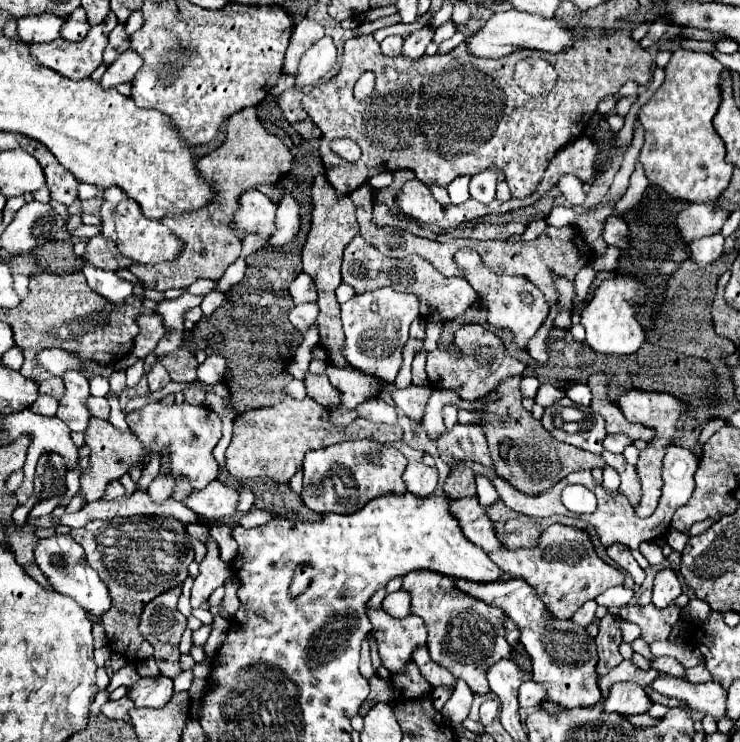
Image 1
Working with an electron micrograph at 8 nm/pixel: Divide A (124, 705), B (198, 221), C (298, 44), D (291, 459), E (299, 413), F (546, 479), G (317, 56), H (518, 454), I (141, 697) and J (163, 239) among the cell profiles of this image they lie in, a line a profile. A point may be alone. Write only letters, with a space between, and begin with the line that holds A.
A
B
C
D E
F H
G
I
J

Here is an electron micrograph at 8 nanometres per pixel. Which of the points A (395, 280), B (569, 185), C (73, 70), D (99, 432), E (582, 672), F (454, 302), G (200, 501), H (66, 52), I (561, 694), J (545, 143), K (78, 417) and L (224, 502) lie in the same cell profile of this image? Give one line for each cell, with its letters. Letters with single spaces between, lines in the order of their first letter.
A F
B
C H
D
E I
G L
J
K

